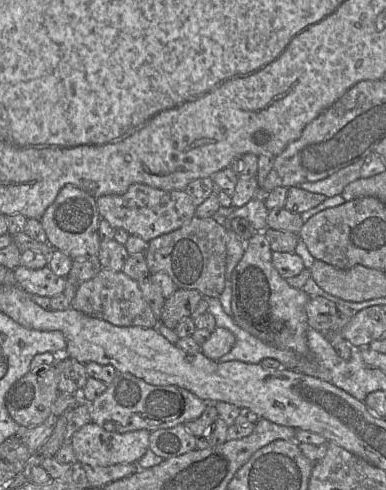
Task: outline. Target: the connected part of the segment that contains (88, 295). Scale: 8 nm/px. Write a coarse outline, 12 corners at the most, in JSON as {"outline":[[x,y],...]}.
{"outline":[[103,268],[70,307],[120,327],[159,322],[138,282]]}

